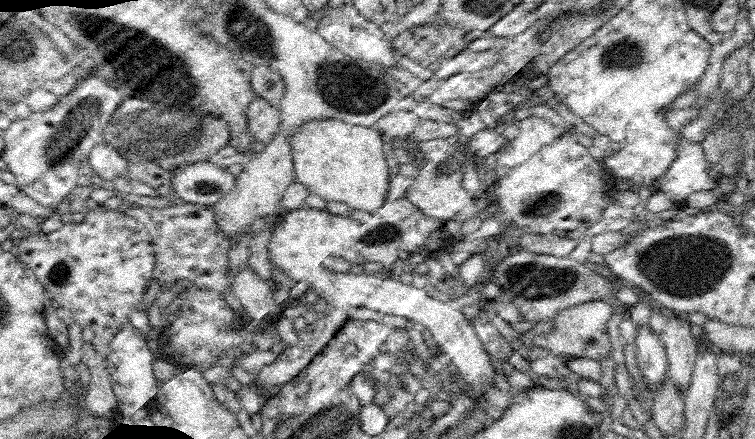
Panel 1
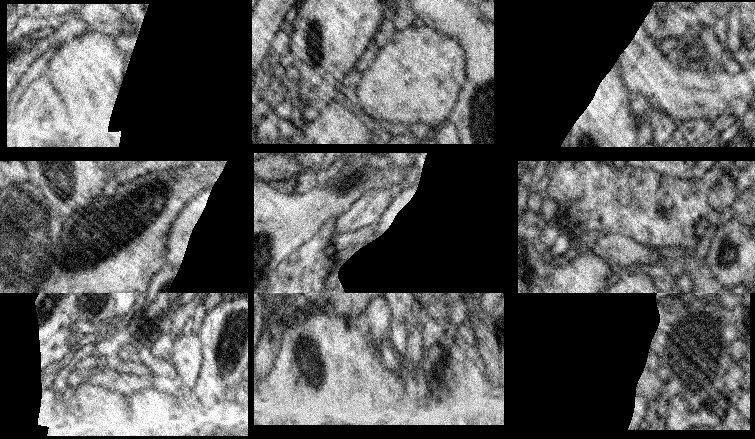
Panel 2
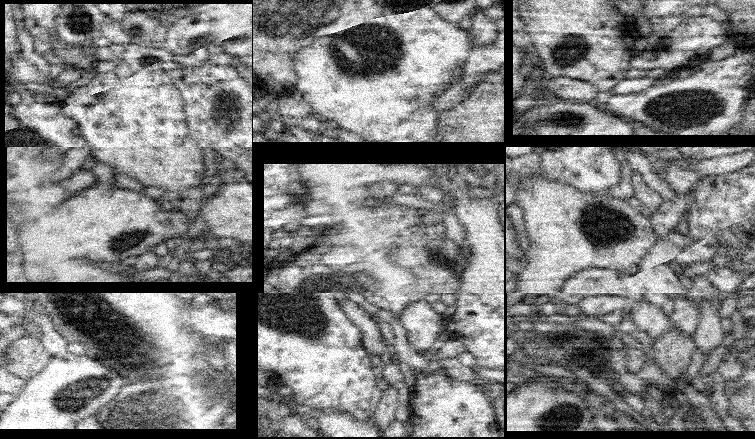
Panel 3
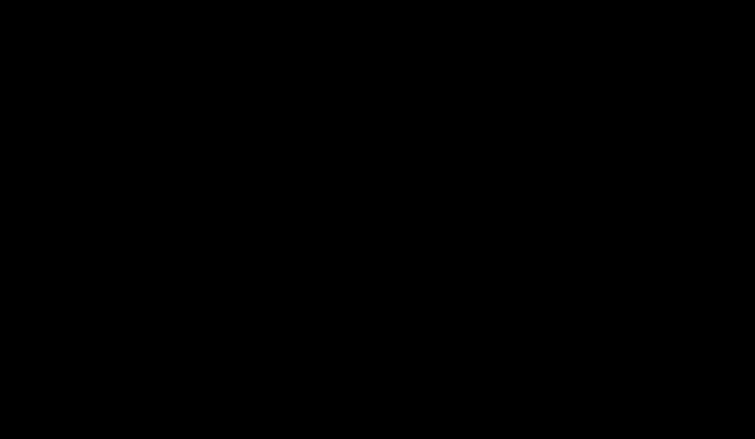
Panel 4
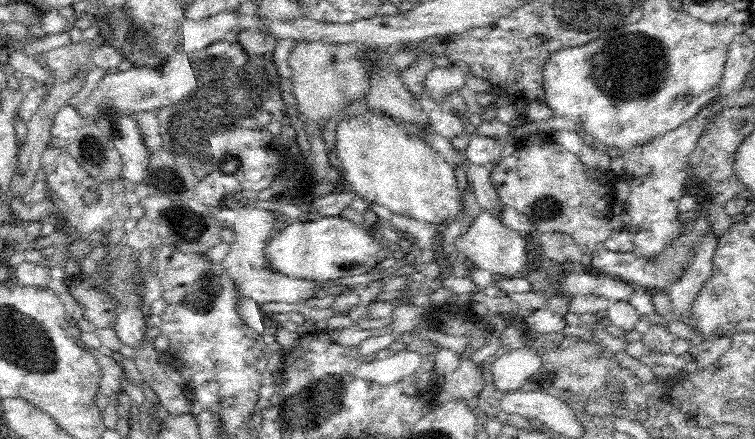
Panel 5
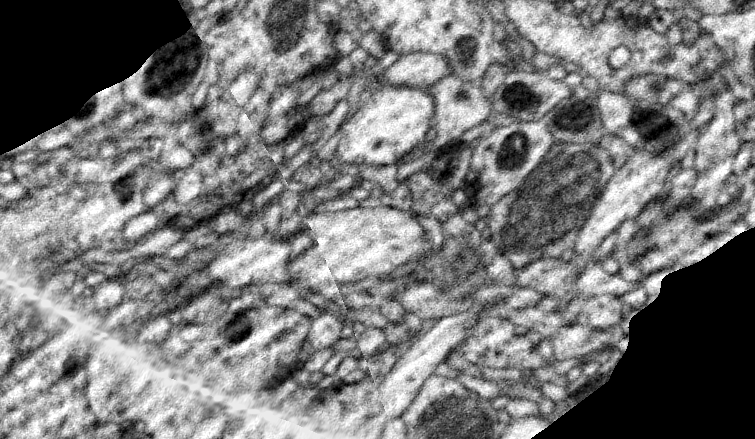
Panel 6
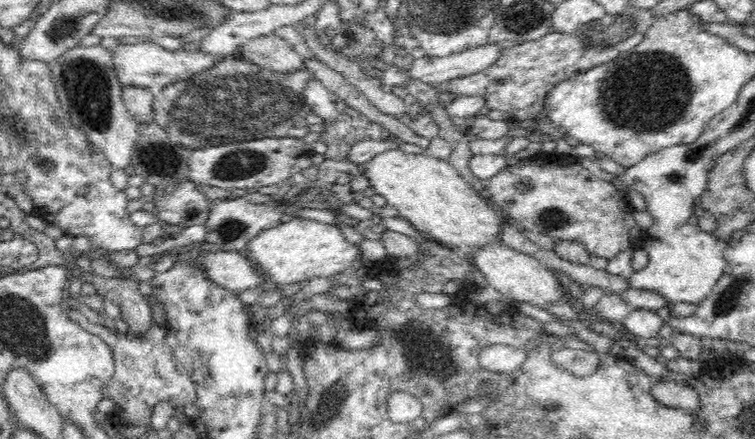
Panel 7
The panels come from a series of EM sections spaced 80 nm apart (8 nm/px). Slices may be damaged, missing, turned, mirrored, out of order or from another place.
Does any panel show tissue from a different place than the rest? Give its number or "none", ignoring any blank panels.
none

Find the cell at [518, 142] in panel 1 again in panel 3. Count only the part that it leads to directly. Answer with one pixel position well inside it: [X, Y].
[580, 36]

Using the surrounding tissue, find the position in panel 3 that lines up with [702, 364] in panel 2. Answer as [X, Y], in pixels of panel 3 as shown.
[337, 292]

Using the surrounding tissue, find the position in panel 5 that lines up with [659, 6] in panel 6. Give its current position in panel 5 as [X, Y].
[25, 219]

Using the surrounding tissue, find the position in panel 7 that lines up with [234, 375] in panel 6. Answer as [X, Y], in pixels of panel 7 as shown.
[580, 184]

